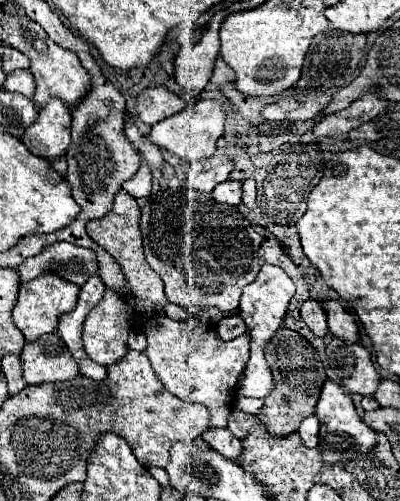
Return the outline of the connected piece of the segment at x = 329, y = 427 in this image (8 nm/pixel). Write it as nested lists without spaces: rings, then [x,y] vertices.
[[[326,381],[316,405],[316,417],[320,419],[320,435],[318,435],[318,449],[322,453],[322,461],[344,465],[348,461],[356,461],[366,453],[374,451],[378,443],[378,433],[372,431],[356,413],[352,397],[344,393],[336,383]]]

